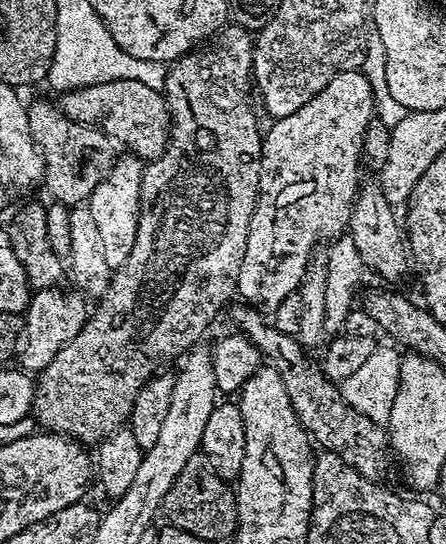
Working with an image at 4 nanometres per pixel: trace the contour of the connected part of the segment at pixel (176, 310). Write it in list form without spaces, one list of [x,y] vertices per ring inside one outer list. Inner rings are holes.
[[[233,23],[227,24],[218,30],[213,37],[205,43],[179,57],[166,71],[166,84],[164,86],[164,98],[166,109],[170,113],[170,135],[168,144],[163,153],[153,158],[142,170],[142,182],[138,199],[138,226],[136,227],[136,243],[132,243],[132,251],[128,259],[119,269],[113,270],[110,278],[110,286],[102,294],[98,305],[93,307],[87,316],[85,325],[46,367],[40,370],[34,386],[34,402],[32,408],[33,420],[38,420],[43,430],[47,433],[61,435],[71,439],[77,439],[83,446],[94,447],[98,442],[111,436],[115,431],[127,424],[130,416],[130,408],[134,402],[134,396],[138,394],[140,387],[149,381],[152,374],[159,368],[161,361],[169,357],[181,358],[197,342],[197,337],[210,325],[210,320],[222,309],[222,304],[232,297],[232,282],[235,280],[240,259],[244,253],[246,239],[248,237],[248,223],[252,217],[254,204],[258,198],[258,159],[262,156],[263,134],[258,133],[258,121],[250,110],[250,103],[246,99],[246,81],[251,80],[254,67],[254,47],[256,41],[251,30],[242,29]]]

